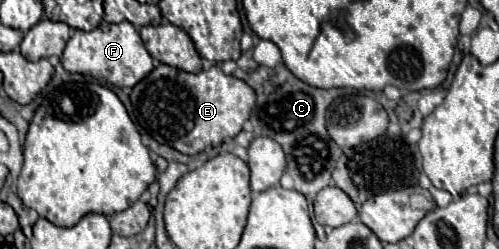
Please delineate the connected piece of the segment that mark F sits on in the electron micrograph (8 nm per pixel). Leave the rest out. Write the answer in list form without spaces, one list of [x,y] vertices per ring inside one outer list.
[[[127,20],[119,24],[101,22],[91,32],[75,30],[75,34],[67,42],[67,48],[61,56],[61,64],[69,72],[93,76],[97,80],[109,82],[119,88],[133,88],[139,80],[143,80],[143,76],[147,76],[153,70],[153,58],[149,56],[135,26]]]

